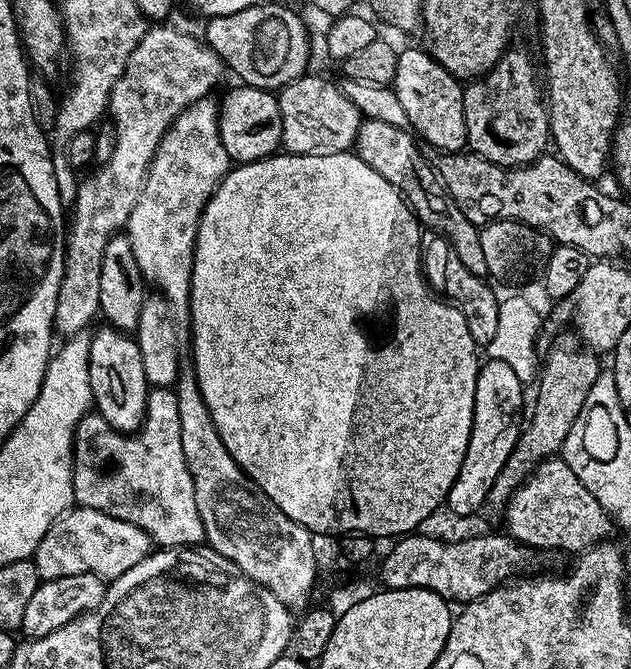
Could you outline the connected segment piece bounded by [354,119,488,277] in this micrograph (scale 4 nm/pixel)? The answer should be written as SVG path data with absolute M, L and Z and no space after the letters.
M365 119L356 135L354 154L362 158L366 166L378 170L378 174L382 174L382 178L386 178L386 182L390 182L390 186L400 192L425 229L440 232L448 239L458 262L462 262L470 274L488 276L486 257L482 254L480 228L470 222L466 214L462 214L452 195L444 189L444 183L433 170L431 162L422 158L417 137L412 132L398 130L398 126L390 126L390 122Z

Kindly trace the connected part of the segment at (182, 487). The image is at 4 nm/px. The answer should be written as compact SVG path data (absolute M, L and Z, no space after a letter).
M152 388L148 393L148 405L144 422L137 432L125 434L114 430L110 422L106 422L98 414L83 416L76 427L76 439L72 441L72 498L81 508L98 510L102 514L110 514L114 518L122 518L122 522L130 522L138 526L150 537L153 545L160 548L186 548L189 546L200 546L205 543L204 527L202 518L198 514L198 502L194 502L194 482L190 470L186 466L186 454L182 454L182 421L178 419L178 398L172 388Z

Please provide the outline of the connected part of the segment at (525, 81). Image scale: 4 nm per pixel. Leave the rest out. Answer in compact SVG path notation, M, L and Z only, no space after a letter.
M509 47L496 64L483 76L473 79L464 88L464 113L466 114L467 147L484 160L503 168L523 168L534 161L549 147L548 109L542 99L542 88L536 85L536 68L532 56L524 48Z

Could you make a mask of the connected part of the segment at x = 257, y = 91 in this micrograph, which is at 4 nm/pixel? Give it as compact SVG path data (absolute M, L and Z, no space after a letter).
M236 86L219 101L220 137L229 161L249 164L255 160L265 160L281 147L282 116L280 101L267 88Z

